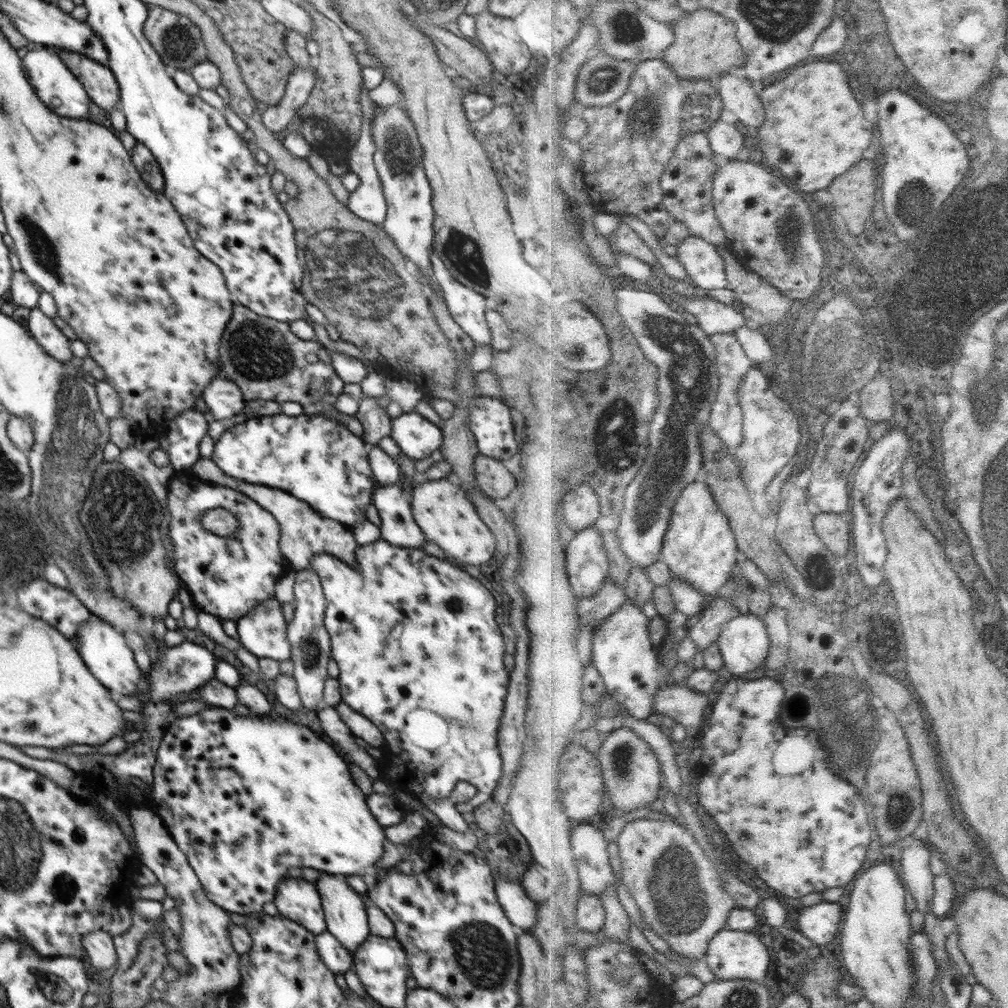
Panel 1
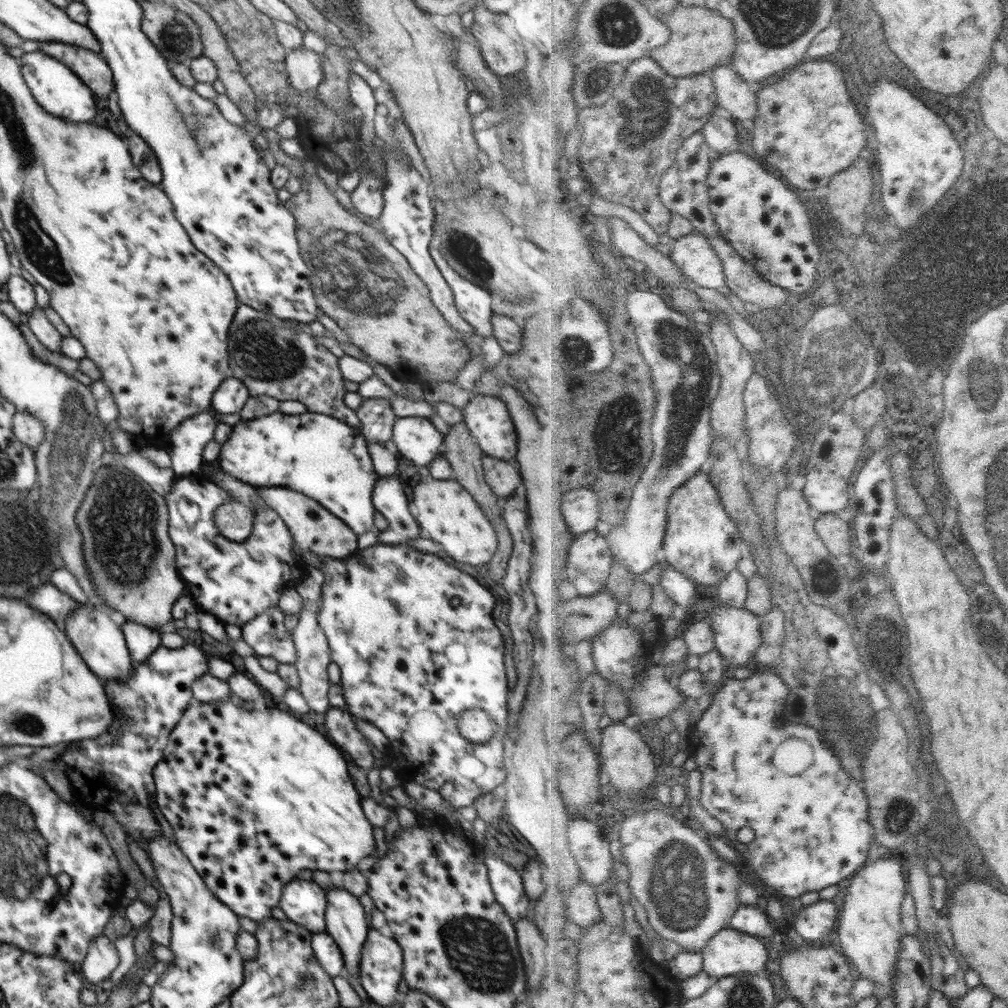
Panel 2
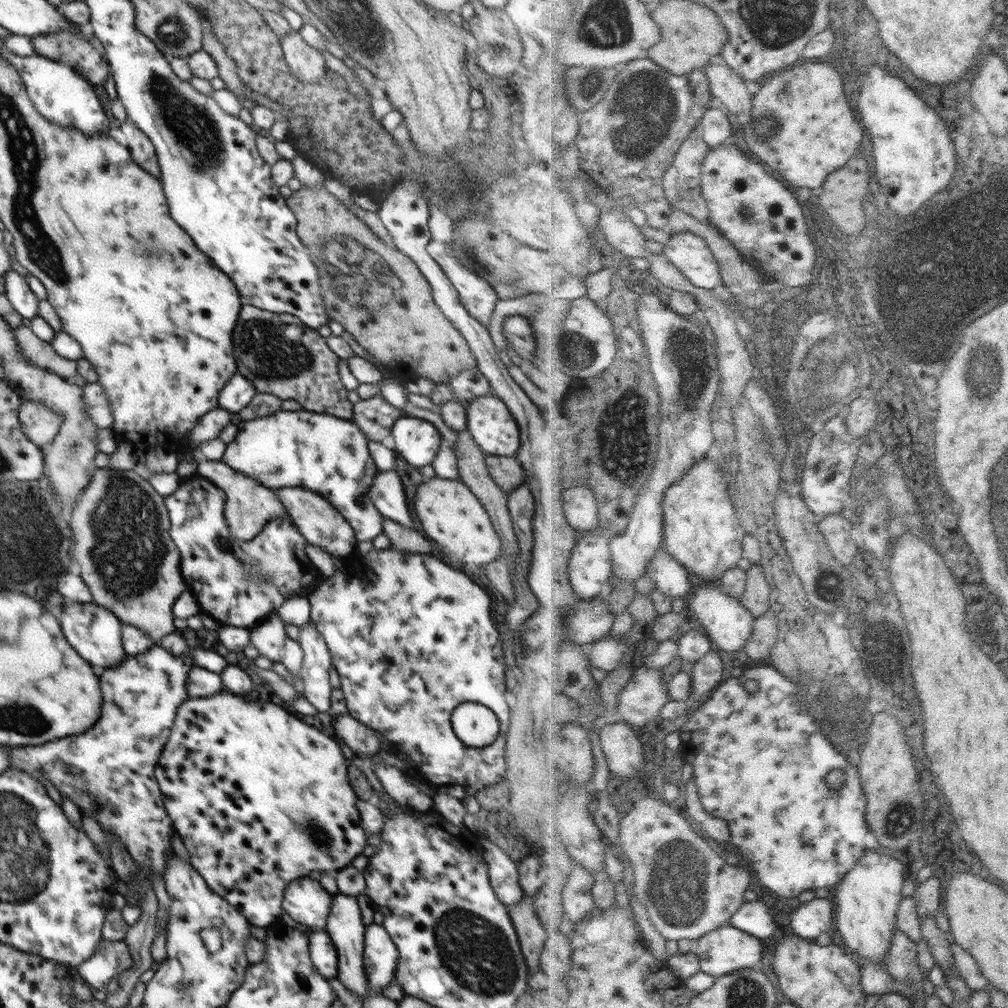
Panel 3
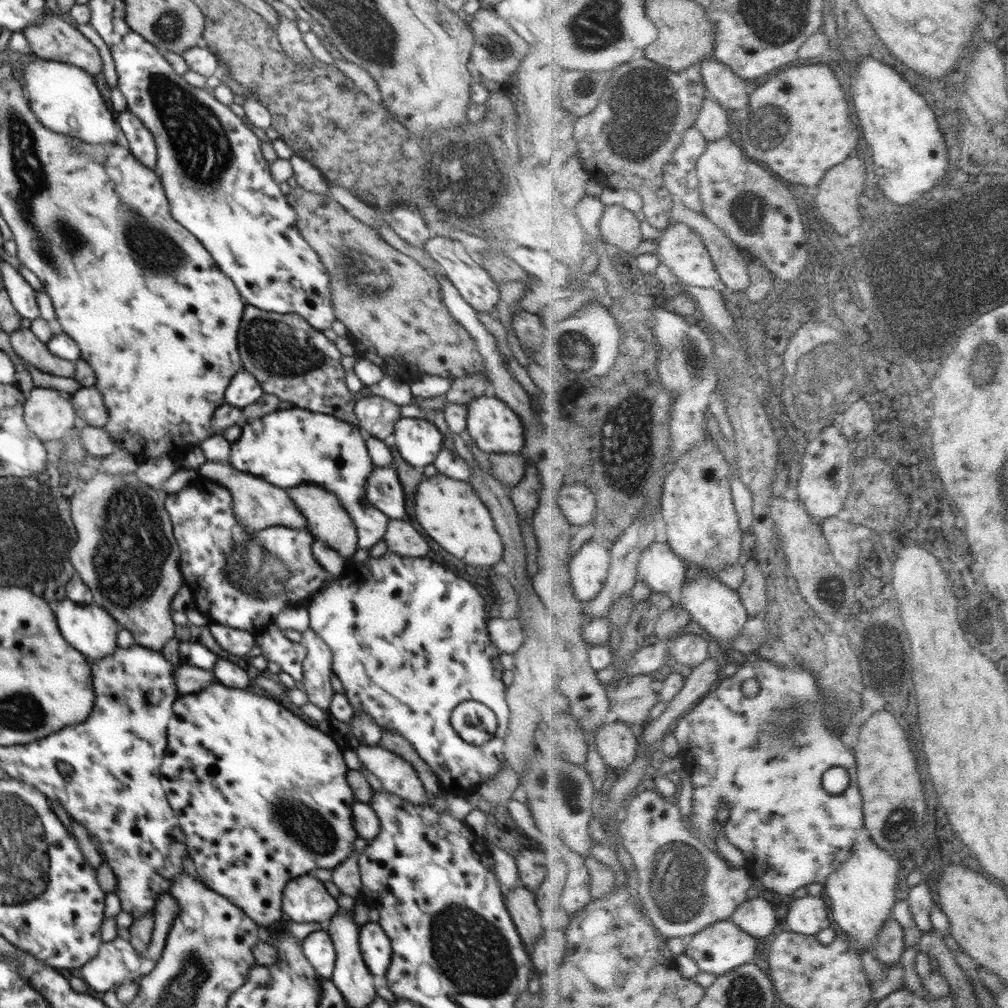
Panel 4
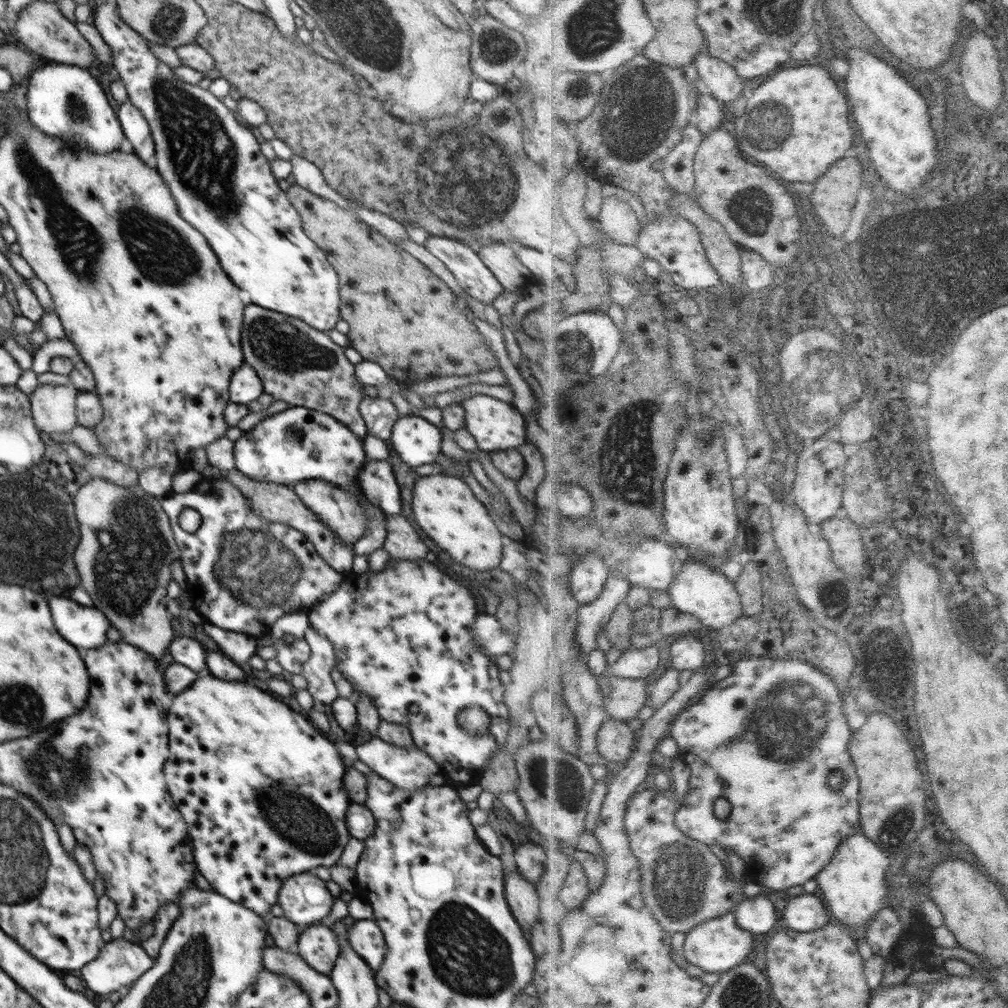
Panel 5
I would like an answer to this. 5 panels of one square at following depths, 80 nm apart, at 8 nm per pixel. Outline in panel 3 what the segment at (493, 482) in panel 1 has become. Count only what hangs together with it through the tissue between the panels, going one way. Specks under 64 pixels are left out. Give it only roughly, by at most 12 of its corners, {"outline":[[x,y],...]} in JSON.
{"outline":[[486,454],[492,480],[506,494],[524,483],[516,456]]}

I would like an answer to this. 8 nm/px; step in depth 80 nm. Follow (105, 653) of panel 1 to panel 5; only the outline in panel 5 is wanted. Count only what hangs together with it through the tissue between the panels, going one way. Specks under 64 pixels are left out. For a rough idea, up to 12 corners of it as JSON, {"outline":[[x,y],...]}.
{"outline":[[71,597],[48,604],[57,631],[78,651],[108,642],[111,622]]}

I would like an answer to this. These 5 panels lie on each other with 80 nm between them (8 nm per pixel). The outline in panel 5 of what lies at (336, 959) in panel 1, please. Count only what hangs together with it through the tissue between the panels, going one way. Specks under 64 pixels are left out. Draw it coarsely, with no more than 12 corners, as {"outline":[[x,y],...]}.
{"outline":[[330,927],[299,934],[295,951],[316,972],[329,975],[339,955]]}

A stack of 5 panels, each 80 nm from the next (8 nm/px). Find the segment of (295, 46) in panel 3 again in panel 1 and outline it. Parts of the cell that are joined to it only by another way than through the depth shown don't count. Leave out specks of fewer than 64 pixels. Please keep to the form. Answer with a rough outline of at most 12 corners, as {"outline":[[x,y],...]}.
{"outline":[[293,63],[285,95],[261,115],[285,130],[318,80],[314,65]]}

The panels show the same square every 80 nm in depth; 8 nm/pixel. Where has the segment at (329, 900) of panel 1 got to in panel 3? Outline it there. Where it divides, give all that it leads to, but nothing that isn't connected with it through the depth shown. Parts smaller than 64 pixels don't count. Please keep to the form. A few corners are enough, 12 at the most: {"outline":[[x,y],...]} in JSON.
{"outline":[[332,895],[324,931],[338,953],[334,982],[363,1000],[366,926],[356,897]]}

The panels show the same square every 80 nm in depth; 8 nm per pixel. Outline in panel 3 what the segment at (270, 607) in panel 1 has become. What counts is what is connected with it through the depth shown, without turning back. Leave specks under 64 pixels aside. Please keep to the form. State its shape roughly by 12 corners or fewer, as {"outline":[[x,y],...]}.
{"outline":[[276,613],[250,628],[260,656],[280,663],[302,678],[298,642],[284,630]]}

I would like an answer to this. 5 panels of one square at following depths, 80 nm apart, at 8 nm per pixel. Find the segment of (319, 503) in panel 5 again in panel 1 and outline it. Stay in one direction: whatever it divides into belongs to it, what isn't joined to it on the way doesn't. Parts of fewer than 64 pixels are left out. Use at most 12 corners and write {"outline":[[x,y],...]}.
{"outline":[[211,458],[190,470],[244,493],[278,521],[280,554],[295,572],[333,554],[357,568],[350,526],[288,492],[228,476]]}

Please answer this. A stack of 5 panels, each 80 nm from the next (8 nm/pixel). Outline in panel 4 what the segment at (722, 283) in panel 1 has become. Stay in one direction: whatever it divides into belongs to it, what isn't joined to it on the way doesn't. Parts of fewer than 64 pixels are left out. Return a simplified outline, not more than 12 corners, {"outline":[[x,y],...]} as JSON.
{"outline":[[675,223],[654,240],[663,266],[684,286],[718,288],[722,275],[705,240]]}

